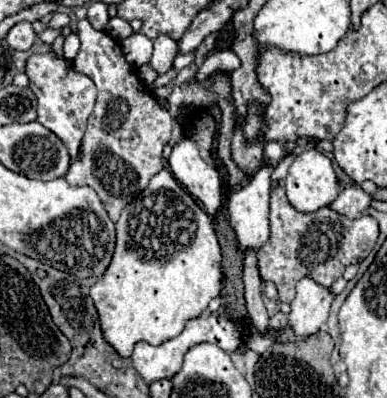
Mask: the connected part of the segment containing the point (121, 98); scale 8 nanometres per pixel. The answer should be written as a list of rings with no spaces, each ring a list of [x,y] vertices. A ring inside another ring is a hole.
[[[87,19],[79,21],[77,35],[81,39],[81,49],[73,65],[79,73],[87,73],[87,77],[93,79],[97,103],[89,117],[79,157],[69,167],[65,179],[75,187],[87,185],[95,189],[115,223],[123,207],[129,205],[149,185],[151,177],[163,169],[163,147],[171,139],[173,119],[167,109],[157,103],[155,95],[147,91],[139,71],[133,65],[127,65],[121,45],[111,35],[93,29]]]

